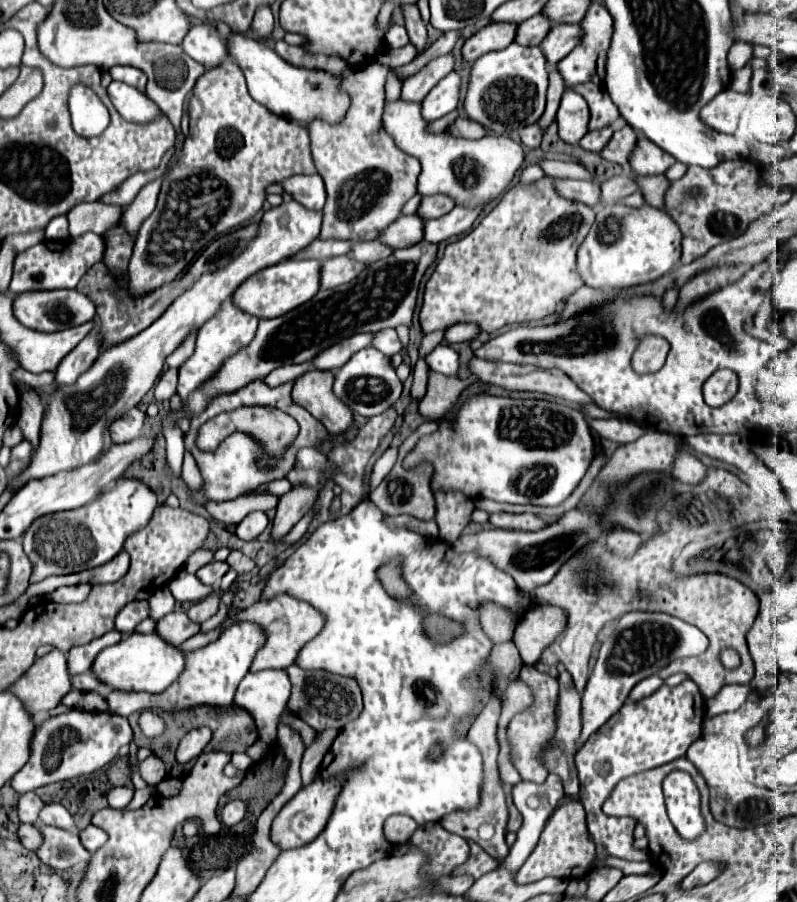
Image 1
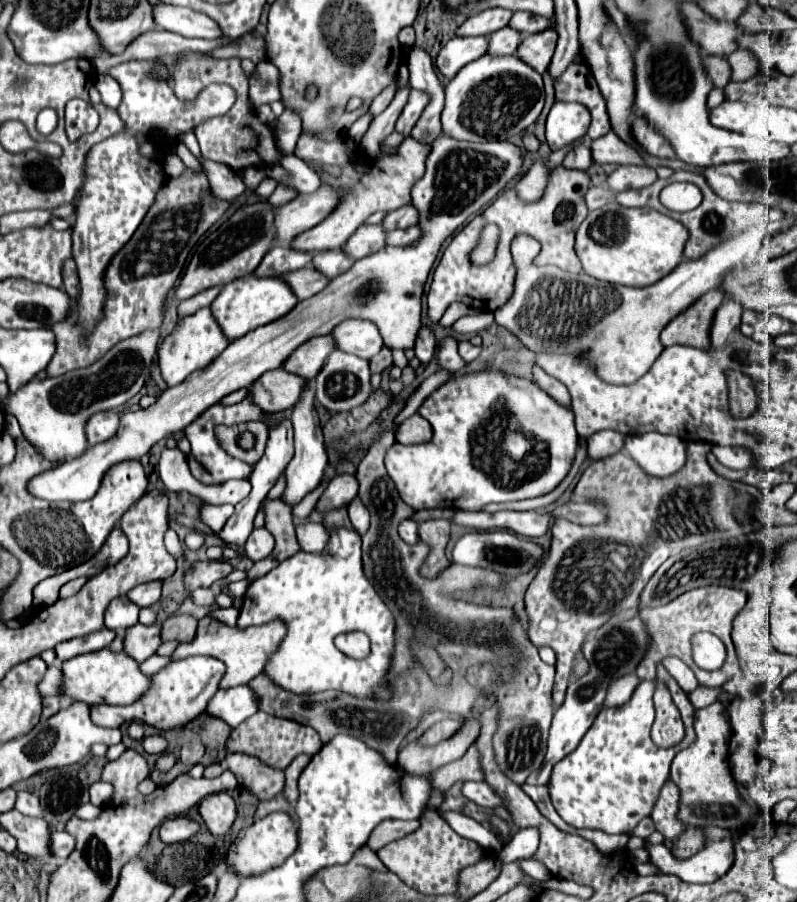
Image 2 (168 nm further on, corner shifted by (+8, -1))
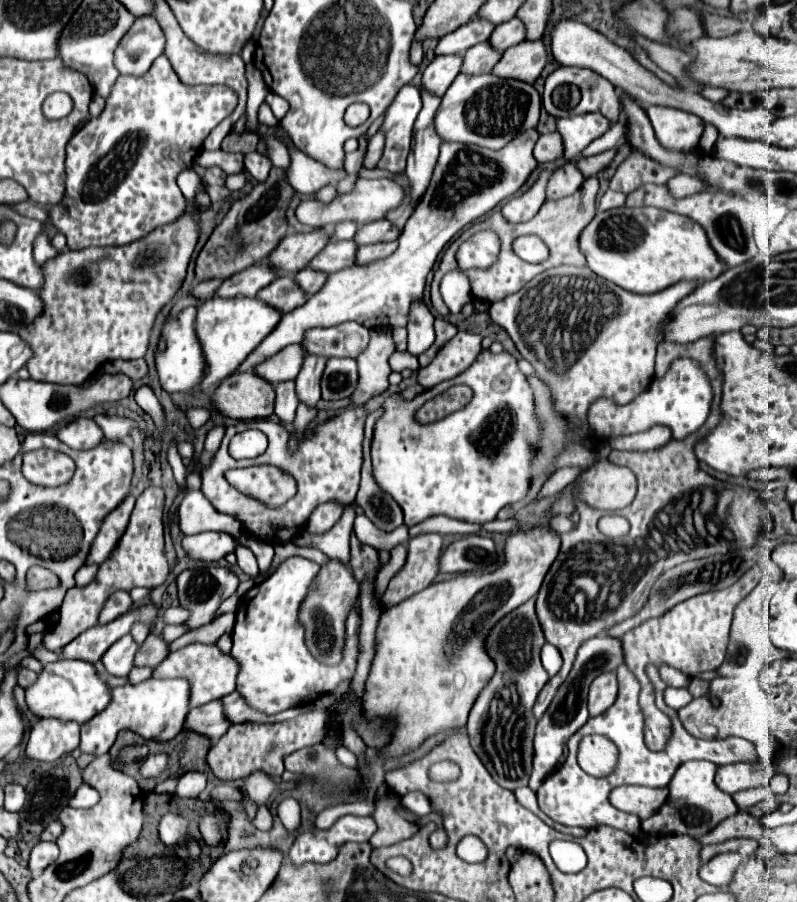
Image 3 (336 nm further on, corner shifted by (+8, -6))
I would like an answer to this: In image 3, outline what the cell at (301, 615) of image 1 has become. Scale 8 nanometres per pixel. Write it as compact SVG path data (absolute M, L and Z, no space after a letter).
M192 642L176 652L172 652L160 666L154 670L154 678L188 678L192 684L192 698L190 706L202 706L208 704L216 698L224 698L226 694L236 690L236 676L238 676L238 660L230 654L220 652L216 644L202 644L202 642Z

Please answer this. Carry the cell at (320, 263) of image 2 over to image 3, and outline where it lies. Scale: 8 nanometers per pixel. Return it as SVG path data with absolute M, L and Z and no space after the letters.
M302 268L296 276L294 276L294 280L300 284L300 288L308 294L308 296L312 296L312 294L316 294L324 284L326 284L326 278L328 278L328 274L324 274L324 272L312 272L312 268Z

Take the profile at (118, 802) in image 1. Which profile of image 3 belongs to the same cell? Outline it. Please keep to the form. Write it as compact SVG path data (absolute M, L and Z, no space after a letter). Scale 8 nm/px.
M82 784L80 790L76 792L76 796L72 798L70 806L72 806L72 808L92 808L92 806L98 804L98 800L100 800L98 790L94 790L94 788L88 786L88 784Z

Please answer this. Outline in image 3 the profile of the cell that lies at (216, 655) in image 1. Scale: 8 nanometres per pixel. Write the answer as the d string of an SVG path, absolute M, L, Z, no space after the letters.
M148 678L140 684L128 684L118 686L112 690L112 702L110 706L96 714L92 720L82 724L82 740L80 750L88 754L106 754L110 746L116 740L116 734L120 730L134 730L136 734L144 736L146 740L172 740L172 736L180 734L184 728L184 720L190 710L190 684L184 678L170 678L170 680L156 680Z

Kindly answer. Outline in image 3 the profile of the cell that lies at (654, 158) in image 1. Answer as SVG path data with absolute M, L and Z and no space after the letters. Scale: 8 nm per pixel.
M648 106L646 114L654 126L656 140L672 152L690 152L698 146L704 122L684 110Z

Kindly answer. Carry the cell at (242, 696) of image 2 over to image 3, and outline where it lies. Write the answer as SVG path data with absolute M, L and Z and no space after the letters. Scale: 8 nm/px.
M212 700L204 706L192 708L186 718L186 728L208 736L210 740L218 740L224 736L226 728L230 728L230 720L224 716L222 700Z

